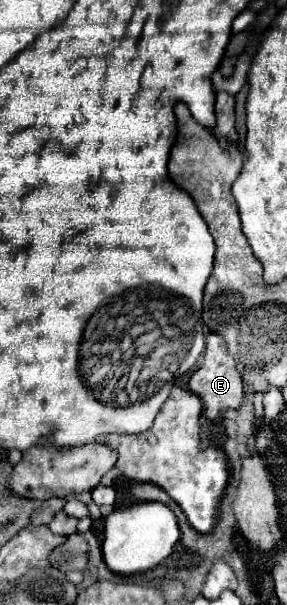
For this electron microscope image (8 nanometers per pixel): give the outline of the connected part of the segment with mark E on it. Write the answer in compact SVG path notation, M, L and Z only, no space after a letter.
M209 334L207 336L207 346L205 346L205 360L199 370L195 370L189 378L189 390L195 392L201 402L203 402L203 412L209 420L215 420L223 416L229 408L239 408L243 402L243 382L241 374L235 368L235 360L229 356L225 340L219 334Z

